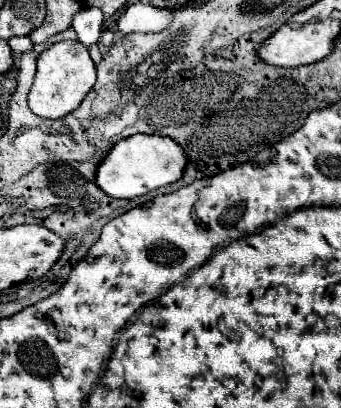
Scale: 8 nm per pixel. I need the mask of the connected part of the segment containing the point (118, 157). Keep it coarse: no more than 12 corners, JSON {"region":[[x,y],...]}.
{"region":[[161,134],[113,146],[95,182],[131,200],[177,182],[187,152]]}

